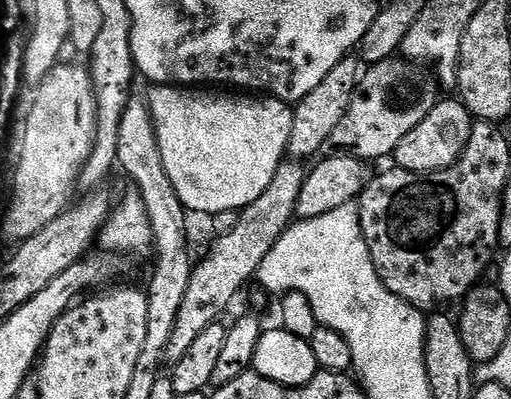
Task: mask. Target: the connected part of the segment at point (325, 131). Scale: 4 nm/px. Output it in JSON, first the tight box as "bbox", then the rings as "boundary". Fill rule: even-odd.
{"bbox":[287,55,360,159],"boundary":[[[348,55],[332,71],[328,71],[328,76],[319,83],[313,91],[308,91],[304,99],[300,99],[293,106],[294,118],[292,119],[292,135],[288,135],[287,154],[294,159],[307,159],[306,157],[317,158],[323,152],[328,143],[328,135],[344,119],[344,111],[352,103],[354,93],[358,90],[360,80],[360,61],[357,56]]]}

